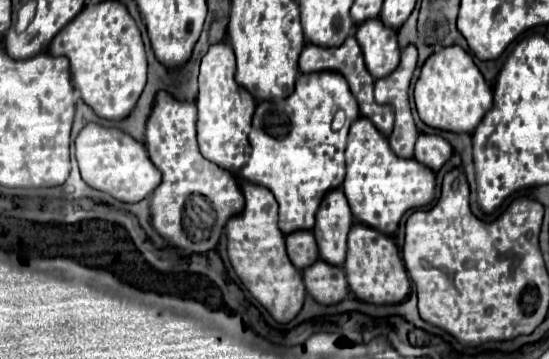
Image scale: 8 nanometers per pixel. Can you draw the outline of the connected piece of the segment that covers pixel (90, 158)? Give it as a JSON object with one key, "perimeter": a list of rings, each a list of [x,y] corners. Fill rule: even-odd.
{"perimeter":[[[96,122],[86,124],[76,138],[76,160],[80,166],[82,180],[88,186],[108,192],[120,202],[140,202],[148,198],[162,182],[160,170],[148,158],[144,144],[134,140],[120,128],[106,128]]]}

